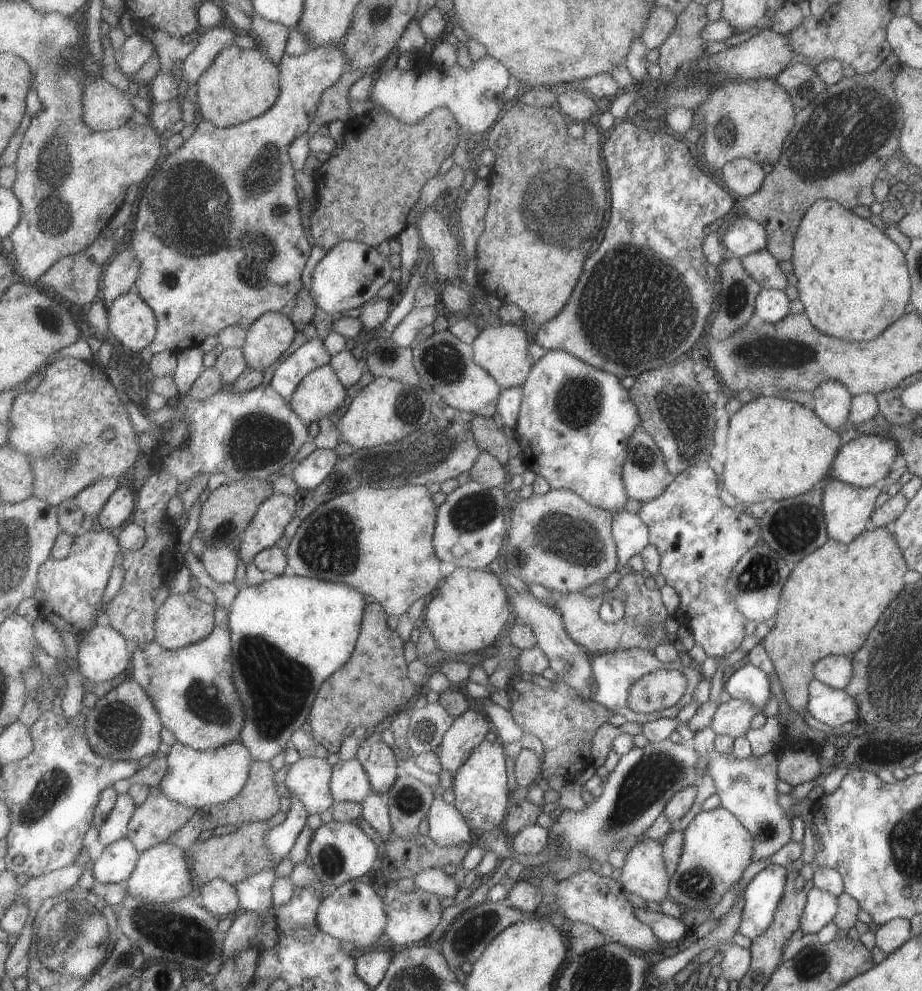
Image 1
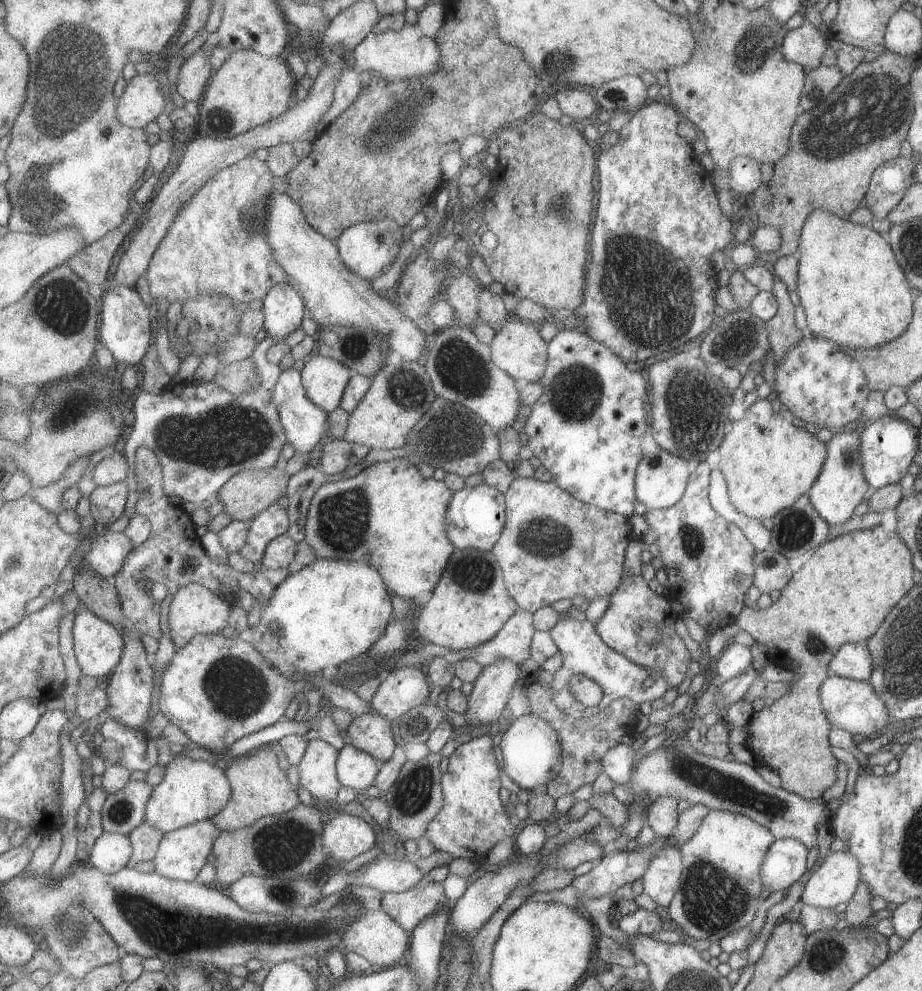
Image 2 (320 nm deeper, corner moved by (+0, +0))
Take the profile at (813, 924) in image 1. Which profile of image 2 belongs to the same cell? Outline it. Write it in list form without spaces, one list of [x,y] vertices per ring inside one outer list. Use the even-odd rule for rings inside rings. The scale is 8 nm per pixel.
[[[829,851],[826,857],[819,861],[803,885],[800,899],[805,905],[832,909],[840,902],[848,903],[860,883],[860,872],[857,859],[847,851]]]

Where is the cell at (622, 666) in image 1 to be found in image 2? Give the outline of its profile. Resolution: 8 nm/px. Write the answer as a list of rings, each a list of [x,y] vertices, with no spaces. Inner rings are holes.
[[[568,615],[563,618],[550,630],[552,637],[556,640],[560,648],[563,663],[559,670],[554,674],[553,690],[554,699],[571,718],[588,719],[590,716],[605,710],[609,703],[615,699],[629,699],[636,705],[641,702],[651,702],[659,698],[668,686],[666,680],[661,675],[649,673],[640,665],[633,664],[628,657],[615,652],[612,648],[601,640],[594,623],[585,620],[579,622]],[[581,673],[594,680],[602,690],[602,697],[599,704],[594,707],[588,707],[579,702],[569,690],[569,681],[574,674]],[[653,677],[652,683],[648,684],[648,679]]]

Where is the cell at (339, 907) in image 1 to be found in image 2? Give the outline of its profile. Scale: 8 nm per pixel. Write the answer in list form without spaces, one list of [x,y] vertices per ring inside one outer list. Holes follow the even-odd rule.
[[[372,903],[372,907],[368,908],[368,911],[349,927],[344,936],[343,949],[356,952],[369,959],[376,969],[388,969],[405,961],[410,952],[412,937],[407,934],[400,922],[381,908],[380,904]]]

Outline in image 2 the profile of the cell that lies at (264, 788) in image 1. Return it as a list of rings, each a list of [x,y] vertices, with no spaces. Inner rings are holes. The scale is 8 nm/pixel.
[[[267,743],[249,753],[245,760],[231,760],[226,773],[232,784],[232,799],[212,818],[221,831],[234,831],[251,826],[263,817],[289,812],[302,803],[287,771],[279,766],[277,749],[276,745]]]

